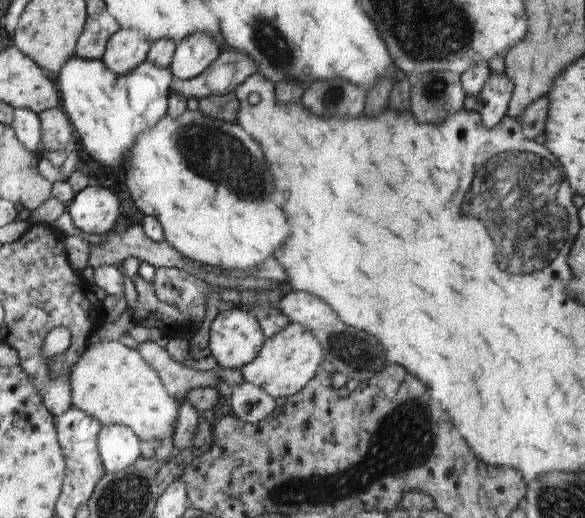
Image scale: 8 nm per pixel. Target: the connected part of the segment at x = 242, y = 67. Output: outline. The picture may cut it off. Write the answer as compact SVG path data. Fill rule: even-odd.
M223 49L220 55L200 75L189 80L174 78L170 93L179 93L186 99L200 99L210 94L222 95L234 92L250 75L258 72L258 66L243 51Z

